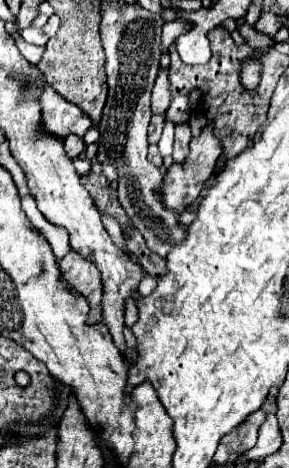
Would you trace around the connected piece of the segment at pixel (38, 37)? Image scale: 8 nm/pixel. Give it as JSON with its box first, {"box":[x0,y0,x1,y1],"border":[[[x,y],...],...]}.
{"box":[19,27,50,46],"border":[[[30,27],[30,29],[19,30],[19,33],[28,43],[39,46],[45,46],[50,39],[49,36],[43,33],[41,28]]]}

